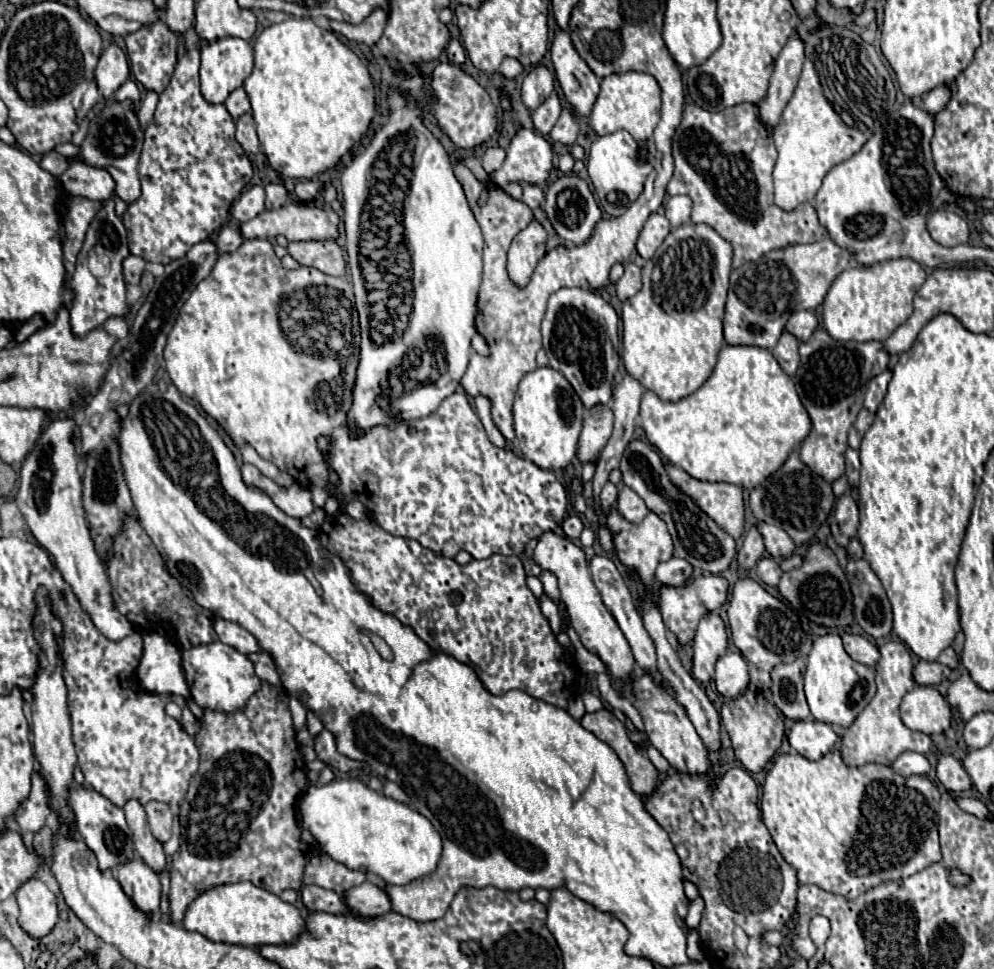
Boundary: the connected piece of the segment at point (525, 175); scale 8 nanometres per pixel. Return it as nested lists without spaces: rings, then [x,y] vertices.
[[[519,128],[513,136],[503,166],[491,174],[497,186],[509,182],[527,182],[543,186],[553,172],[553,150],[547,138],[529,128]]]

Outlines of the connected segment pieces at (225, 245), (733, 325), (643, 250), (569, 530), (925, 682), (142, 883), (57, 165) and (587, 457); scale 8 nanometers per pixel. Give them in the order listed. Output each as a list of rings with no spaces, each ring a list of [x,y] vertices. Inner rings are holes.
[[[229,222],[225,228],[221,228],[221,232],[215,236],[215,246],[217,246],[219,254],[235,252],[241,246],[241,242],[243,242],[243,238],[239,234],[239,228],[233,222]]]
[[[823,238],[813,244],[795,244],[783,250],[773,250],[763,260],[747,262],[733,270],[729,298],[725,308],[725,340],[727,344],[745,344],[773,350],[779,340],[787,312],[793,310],[815,310],[827,296],[833,280],[849,268],[851,252],[835,244],[831,238]],[[783,320],[783,322],[781,322]]]
[[[657,212],[651,214],[637,240],[637,252],[641,254],[641,258],[649,260],[655,254],[655,250],[663,244],[663,238],[667,238],[669,232],[671,232],[669,220]]]
[[[569,516],[569,518],[565,518],[565,522],[561,524],[561,530],[565,532],[567,538],[575,540],[575,538],[579,538],[579,534],[581,534],[581,530],[583,530],[583,524],[581,524],[581,520],[579,520],[577,516]]]
[[[919,660],[919,664],[913,670],[913,678],[919,686],[933,686],[945,678],[945,672],[943,672],[943,666],[939,662]]]
[[[131,860],[119,866],[117,882],[139,910],[155,916],[161,914],[161,882],[143,860]]]
[[[51,150],[51,152],[47,152],[47,154],[39,160],[39,166],[41,166],[43,170],[51,172],[51,174],[57,178],[59,174],[63,174],[63,170],[67,170],[69,162],[67,162],[61,154],[57,154],[55,150]]]
[[[595,406],[585,418],[575,458],[581,464],[587,462],[595,464],[595,458],[599,458],[599,450],[603,450],[603,446],[611,436],[611,430],[613,430],[613,412],[607,406]]]

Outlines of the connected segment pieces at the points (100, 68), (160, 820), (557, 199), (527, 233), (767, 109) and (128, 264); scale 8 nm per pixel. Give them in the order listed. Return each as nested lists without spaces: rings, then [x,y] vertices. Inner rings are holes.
[[[107,44],[99,56],[95,80],[105,98],[113,96],[113,92],[129,78],[129,64],[125,52],[117,44]]]
[[[149,802],[145,806],[145,812],[147,812],[147,818],[149,818],[151,834],[159,842],[167,842],[171,838],[171,822],[173,822],[171,808],[163,802]]]
[[[561,176],[557,178],[549,188],[547,188],[547,194],[545,194],[545,212],[547,212],[547,218],[549,222],[553,224],[555,232],[563,238],[563,240],[569,240],[573,242],[575,246],[581,246],[583,242],[587,242],[587,238],[591,238],[597,222],[601,220],[601,210],[591,194],[591,190],[587,188],[587,184],[577,178],[577,176]]]
[[[535,220],[515,236],[515,240],[509,248],[509,258],[507,258],[507,272],[515,286],[523,288],[531,280],[535,266],[547,252],[545,238],[547,238],[547,234],[545,234],[543,226]]]
[[[793,34],[785,48],[781,50],[779,58],[775,60],[775,70],[769,80],[767,96],[757,104],[759,120],[767,128],[775,128],[779,124],[779,118],[797,86],[803,60],[805,60],[803,42],[799,40],[797,34]]]
[[[129,256],[123,262],[123,276],[127,280],[127,284],[139,284],[141,276],[145,272],[145,260],[139,256]]]

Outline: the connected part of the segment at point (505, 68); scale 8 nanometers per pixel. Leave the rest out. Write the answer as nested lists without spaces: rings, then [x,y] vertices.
[[[507,58],[507,60],[503,60],[499,72],[501,72],[505,78],[517,78],[517,76],[523,72],[523,66],[521,66],[519,60],[511,60],[511,58]]]

